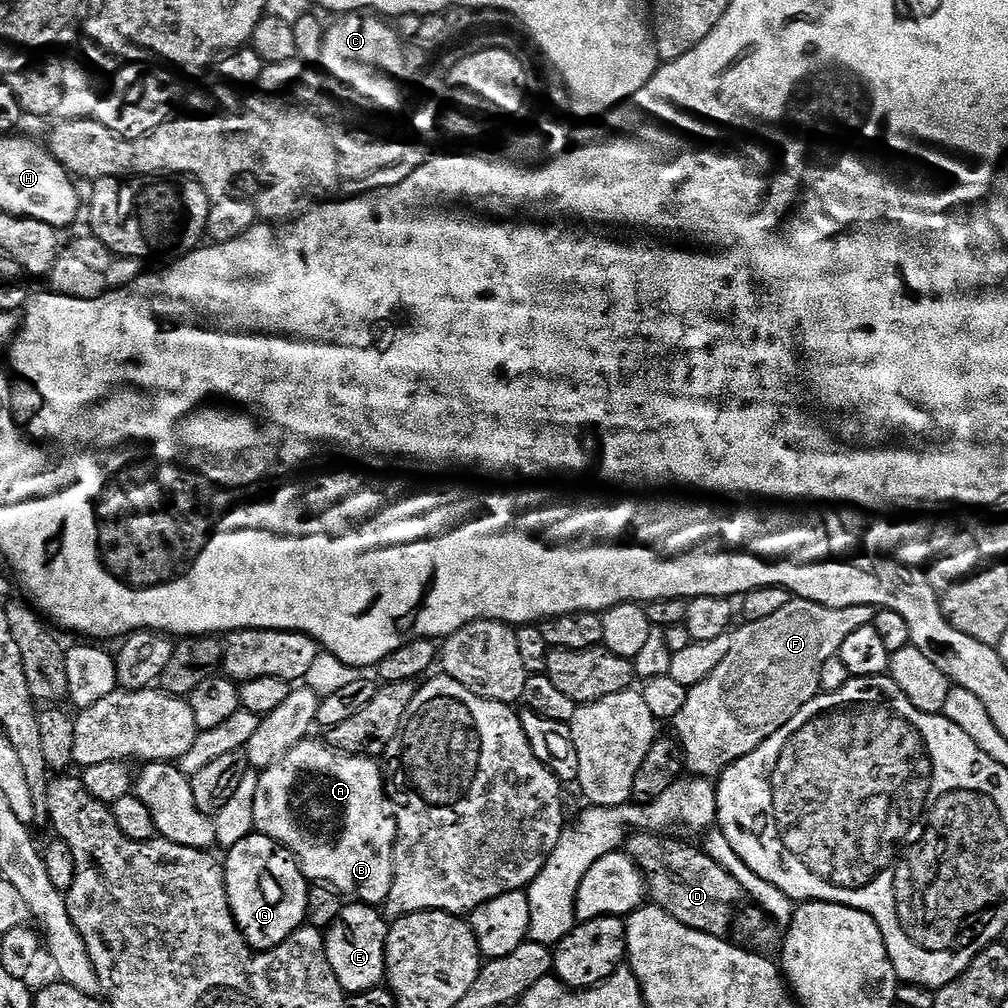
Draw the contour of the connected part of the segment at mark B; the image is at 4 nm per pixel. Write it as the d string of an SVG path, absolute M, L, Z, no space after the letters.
M257 820L253 823L253 829L261 836L265 836L269 839L269 841L275 842L277 845L278 843L288 846L290 850L290 854L296 858L297 856L302 856L304 858L304 864L306 866L296 866L297 871L300 873L302 878L307 880L309 883L312 884L323 884L329 886L331 889L334 889L339 895L346 895L346 898L355 898L359 903L362 903L366 906L380 906L383 905L389 896L390 886L392 885L392 878L393 878L393 846L396 843L396 824L395 821L392 820L389 824L345 824L338 829L338 840L336 844L332 842L314 842L313 838L305 829L300 828L295 824L260 824L260 820Z

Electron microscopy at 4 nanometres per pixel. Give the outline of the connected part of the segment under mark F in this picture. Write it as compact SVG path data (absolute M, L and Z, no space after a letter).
M796 602L785 603L770 618L762 618L762 622L740 624L731 633L732 645L726 658L718 662L706 680L687 689L686 702L672 717L670 727L676 731L683 763L693 777L719 777L734 761L778 734L821 691L822 666L837 659L842 642L854 630L869 627L877 613L867 604L826 608L792 603Z

